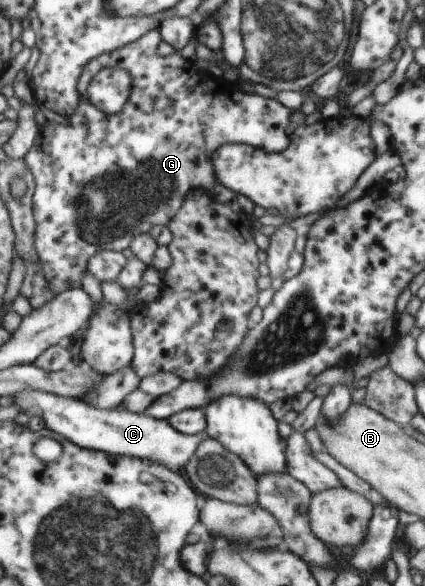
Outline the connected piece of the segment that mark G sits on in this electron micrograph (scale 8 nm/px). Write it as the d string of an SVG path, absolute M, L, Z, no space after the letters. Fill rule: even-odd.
M153 30L134 43L93 59L78 82L83 101L79 103L75 115L68 117L67 125L49 121L40 127L35 145L24 158L37 183L34 195L35 220L38 224L36 247L49 285L55 293L82 287L90 259L100 250L121 252L131 248L135 237L149 233L155 225L168 227L179 214L189 191L204 188L215 199L235 205L235 191L219 182L213 165L215 153L221 146L237 143L271 153L281 153L289 147L289 139L285 135L291 115L289 109L275 99L237 91L235 79L215 77L198 70L193 61L178 50L171 55L159 55L157 46L161 41L162 33ZM110 66L119 66L133 77L131 97L128 97L125 109L117 115L103 113L87 99L91 81L99 71Z

